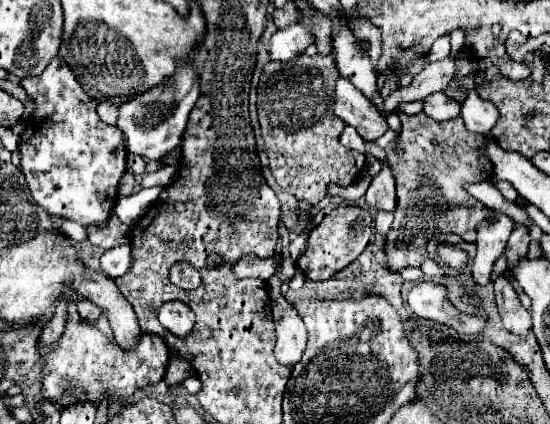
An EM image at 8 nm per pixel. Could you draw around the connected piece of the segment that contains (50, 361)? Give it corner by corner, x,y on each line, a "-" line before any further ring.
76,302
68,304
68,318
62,338
48,350
44,350
38,338
40,362
42,362
42,398
66,408
82,402
112,404
130,398
144,384
158,384
164,378
170,348
162,336
142,334
140,342
132,350
122,350
118,344
108,342
96,324
82,320
76,312

